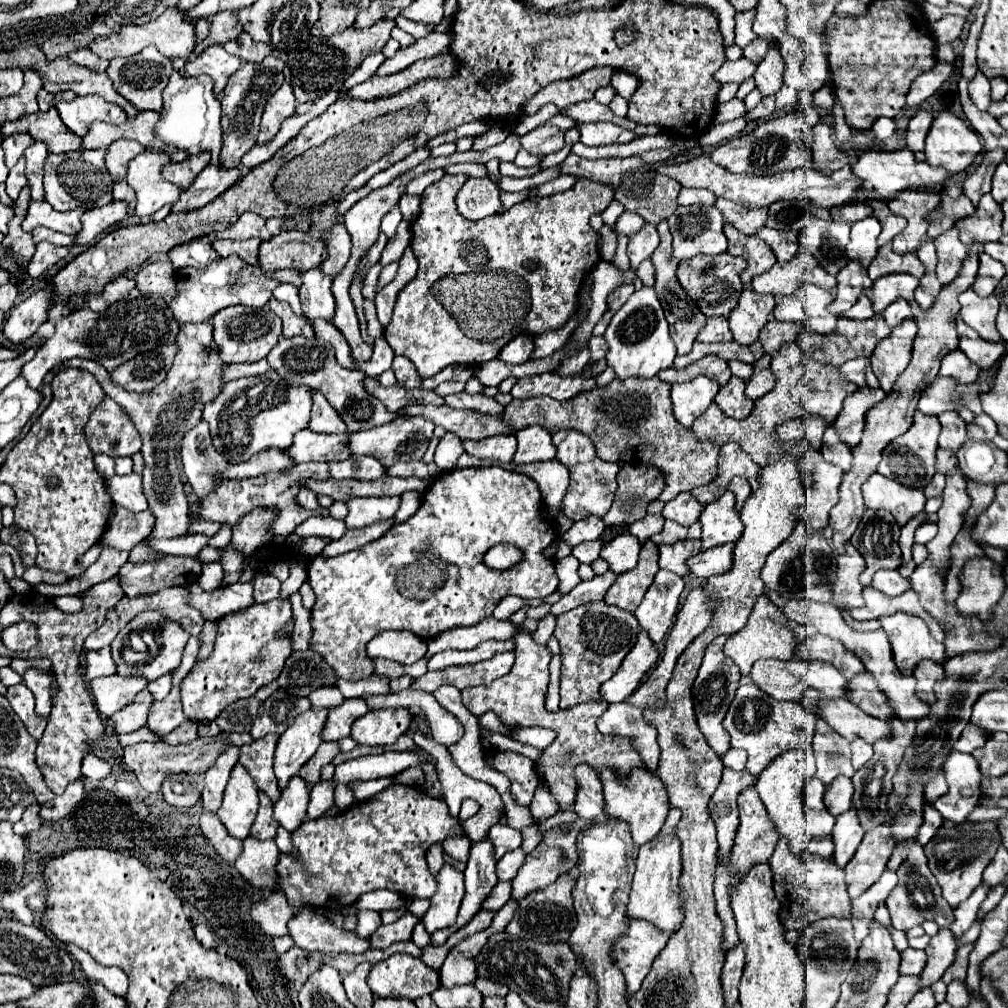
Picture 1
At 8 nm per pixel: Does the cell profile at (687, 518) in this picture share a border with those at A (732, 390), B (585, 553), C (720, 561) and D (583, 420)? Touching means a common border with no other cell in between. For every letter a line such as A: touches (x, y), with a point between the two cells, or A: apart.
A: apart
B: apart
C: apart
D: touches (677, 494)

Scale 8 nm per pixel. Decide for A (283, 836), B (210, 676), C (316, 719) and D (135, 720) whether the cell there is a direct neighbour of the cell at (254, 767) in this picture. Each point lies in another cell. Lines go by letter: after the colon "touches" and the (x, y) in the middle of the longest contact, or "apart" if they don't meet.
A: apart
B: apart
C: touches (272, 766)
D: apart

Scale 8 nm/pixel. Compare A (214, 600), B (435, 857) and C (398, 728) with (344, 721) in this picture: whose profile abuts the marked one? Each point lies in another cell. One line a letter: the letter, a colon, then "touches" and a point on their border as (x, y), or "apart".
A: apart
B: apart
C: touches (355, 720)

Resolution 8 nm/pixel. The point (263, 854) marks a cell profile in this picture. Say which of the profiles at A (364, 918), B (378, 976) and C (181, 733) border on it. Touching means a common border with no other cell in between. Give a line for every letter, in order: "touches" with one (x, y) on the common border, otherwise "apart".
A: apart
B: apart
C: apart

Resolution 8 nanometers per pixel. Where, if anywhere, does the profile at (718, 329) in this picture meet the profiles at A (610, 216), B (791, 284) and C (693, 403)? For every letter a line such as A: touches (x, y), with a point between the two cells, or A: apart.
A: apart
B: apart
C: apart

